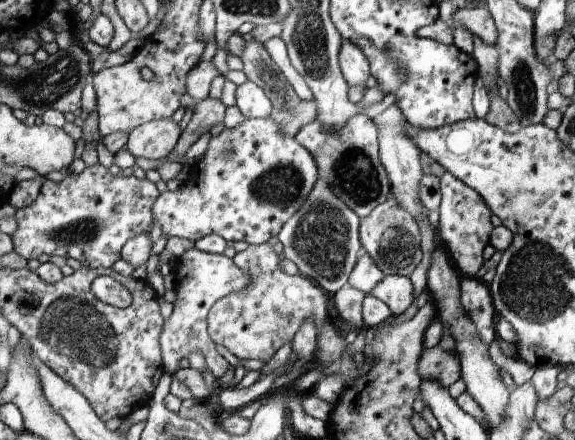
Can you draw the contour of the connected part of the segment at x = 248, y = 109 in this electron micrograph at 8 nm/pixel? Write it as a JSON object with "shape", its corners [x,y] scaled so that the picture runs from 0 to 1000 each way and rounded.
{"shape":[[[426,184],[409,205],[409,232],[430,270],[464,268],[477,250],[473,234],[456,198],[438,184]]]}

